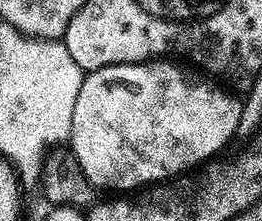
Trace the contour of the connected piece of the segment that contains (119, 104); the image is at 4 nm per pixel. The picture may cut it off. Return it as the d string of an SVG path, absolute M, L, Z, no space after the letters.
M152 59L138 65L101 67L84 76L81 91L77 91L77 103L73 103L69 148L75 152L74 164L96 191L139 191L178 178L191 171L187 169L221 152L230 143L231 136L238 134L242 100L210 80L194 81L186 77L174 64L178 65L171 59Z

